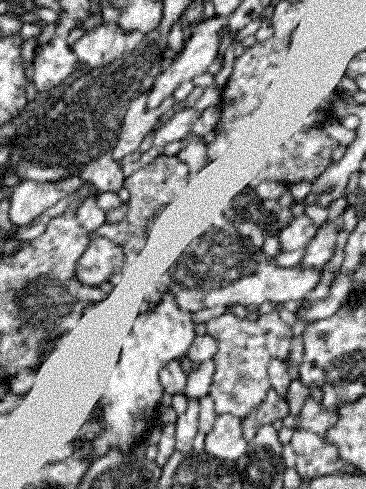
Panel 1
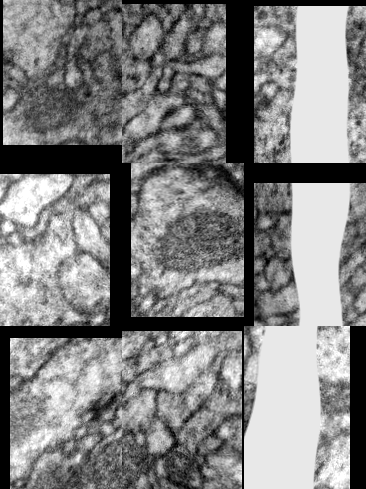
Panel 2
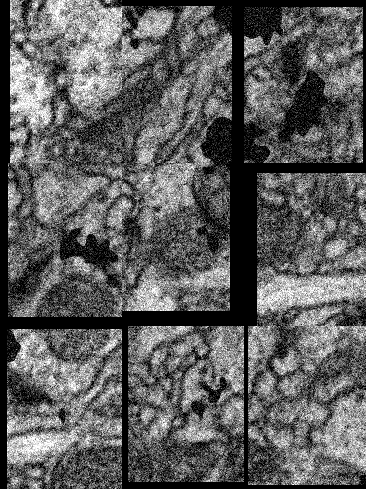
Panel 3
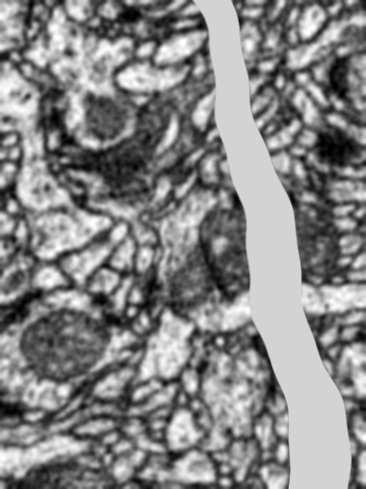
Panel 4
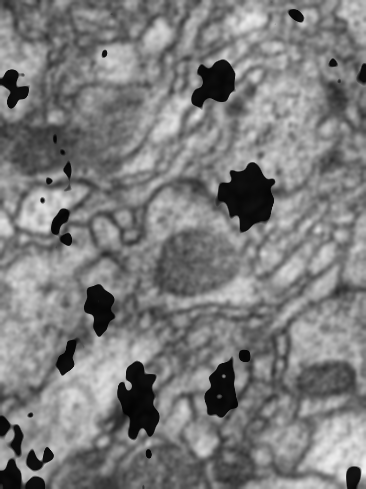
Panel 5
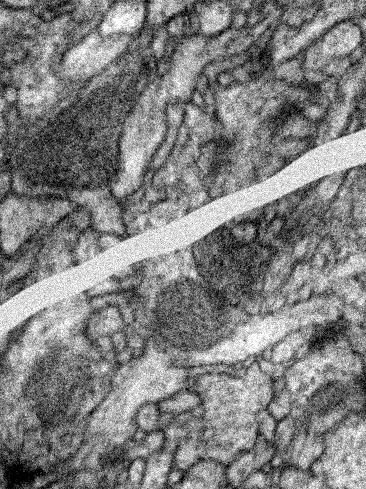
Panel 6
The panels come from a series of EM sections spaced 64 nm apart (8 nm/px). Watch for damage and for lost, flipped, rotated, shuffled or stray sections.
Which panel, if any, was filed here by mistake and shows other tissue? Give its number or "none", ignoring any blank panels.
none

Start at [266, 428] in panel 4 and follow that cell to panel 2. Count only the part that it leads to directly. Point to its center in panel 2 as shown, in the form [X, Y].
[232, 370]

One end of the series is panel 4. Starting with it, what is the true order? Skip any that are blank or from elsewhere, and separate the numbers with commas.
4, 3, 6, 1, 5, 2

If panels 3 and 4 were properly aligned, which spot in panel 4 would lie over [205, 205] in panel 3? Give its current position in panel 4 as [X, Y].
[207, 247]

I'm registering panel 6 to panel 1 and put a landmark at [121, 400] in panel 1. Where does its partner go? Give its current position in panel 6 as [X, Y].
[92, 447]

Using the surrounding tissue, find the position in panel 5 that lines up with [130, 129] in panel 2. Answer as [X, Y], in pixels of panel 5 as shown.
[154, 137]

